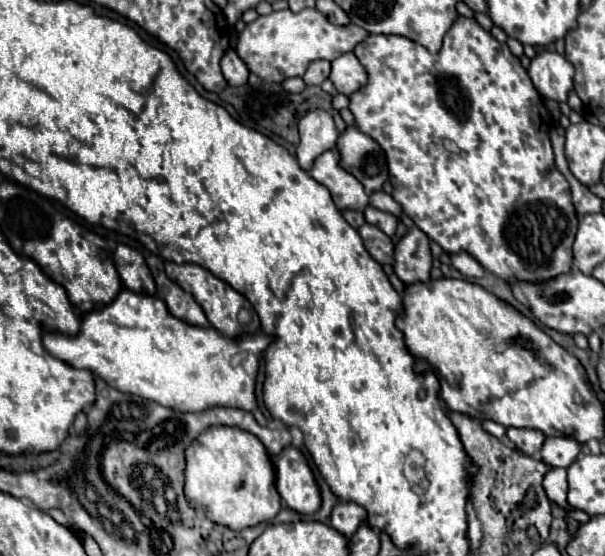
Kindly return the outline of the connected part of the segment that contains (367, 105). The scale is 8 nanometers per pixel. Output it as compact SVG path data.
M458 16L458 20L448 30L448 34L444 38L444 46L438 52L438 56L430 54L424 46L416 44L414 40L404 38L404 36L396 36L396 34L394 36L392 34L390 36L386 36L386 34L368 36L366 40L356 44L354 54L368 72L366 84L360 90L350 94L350 106L348 108L354 116L356 128L362 130L364 134L368 134L370 138L374 138L382 146L382 150L386 154L386 162L388 162L388 172L390 172L392 198L402 206L404 214L410 216L412 222L430 240L440 244L442 250L448 254L468 252L486 272L494 274L496 278L500 278L508 284L510 284L510 278L522 278L522 282L538 282L538 278L556 278L558 274L566 274L566 270L572 270L570 250L574 246L574 234L578 230L578 216L576 216L576 210L572 204L570 184L562 176L562 172L556 168L556 162L554 162L554 150L552 150L552 142L548 136L552 122L548 120L548 110L544 108L540 94L534 90L534 86L530 86L530 76L526 74L520 60L510 52L510 48L504 42L498 42L476 20Z

